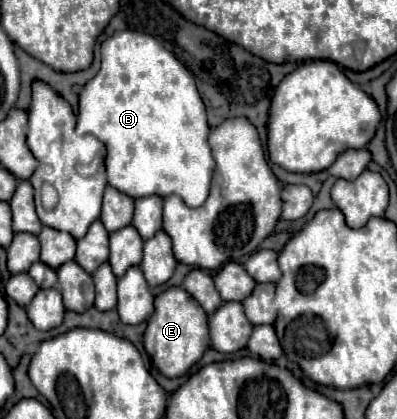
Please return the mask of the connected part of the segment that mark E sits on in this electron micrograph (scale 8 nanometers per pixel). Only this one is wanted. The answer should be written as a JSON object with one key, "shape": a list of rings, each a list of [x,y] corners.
{"shape":[[[167,288],[155,298],[155,312],[147,322],[147,330],[143,334],[143,344],[147,354],[151,356],[155,368],[167,376],[177,378],[189,372],[189,368],[203,356],[209,346],[209,330],[207,330],[207,314],[187,294],[183,288]]]}

